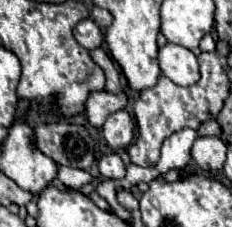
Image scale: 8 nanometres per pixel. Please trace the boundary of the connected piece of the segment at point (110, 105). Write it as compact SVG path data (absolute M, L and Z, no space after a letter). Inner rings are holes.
M94 92L88 96L86 100L86 114L88 114L88 122L96 128L100 128L104 124L104 120L116 112L122 110L126 106L126 94L114 96L110 92Z

